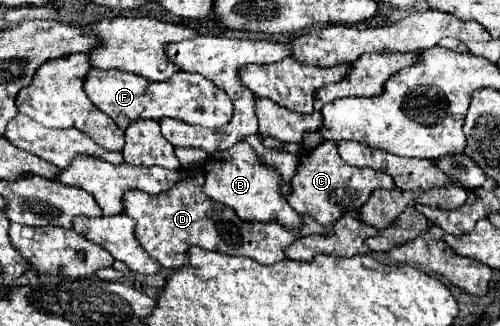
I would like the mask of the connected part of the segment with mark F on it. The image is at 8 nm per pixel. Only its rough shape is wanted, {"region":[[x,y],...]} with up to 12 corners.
{"region":[[92,68],[84,90],[120,130],[174,118],[220,128],[232,102],[200,74],[150,82]]}

